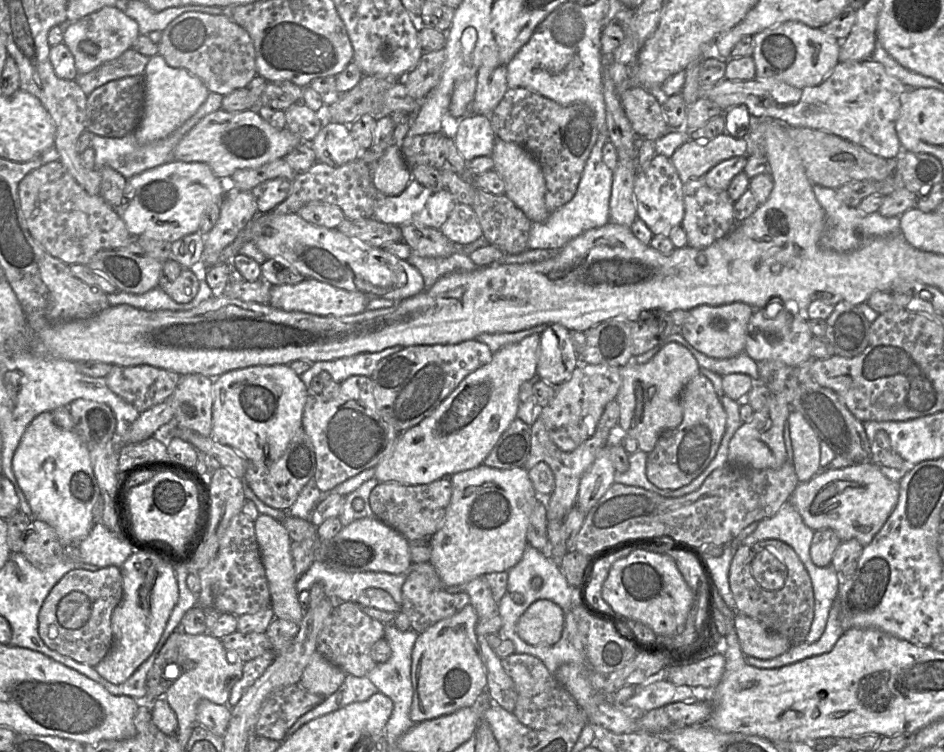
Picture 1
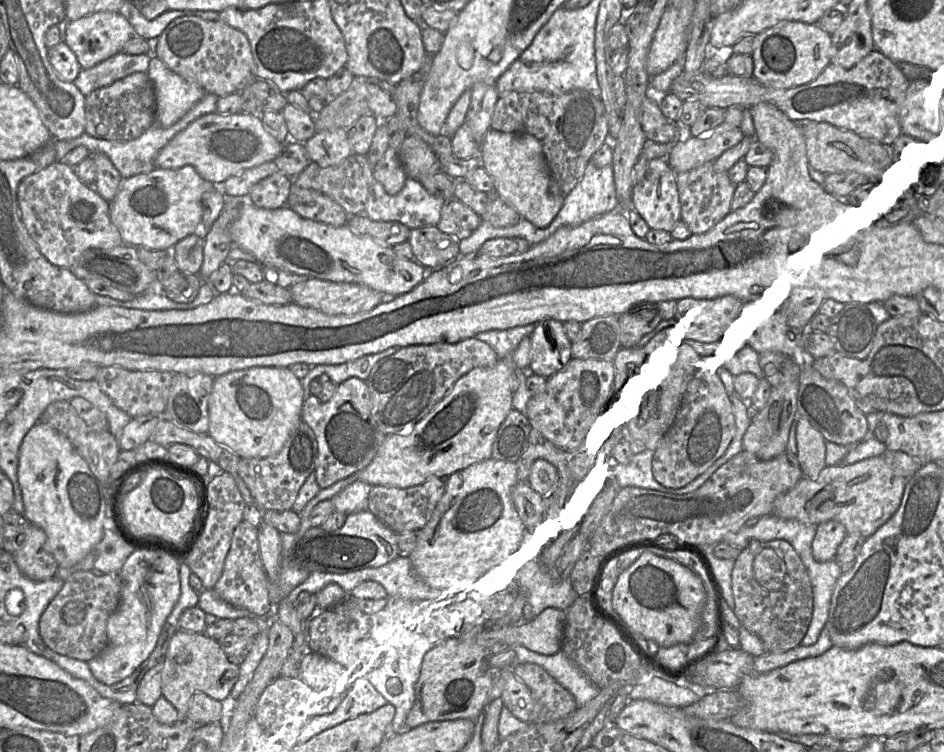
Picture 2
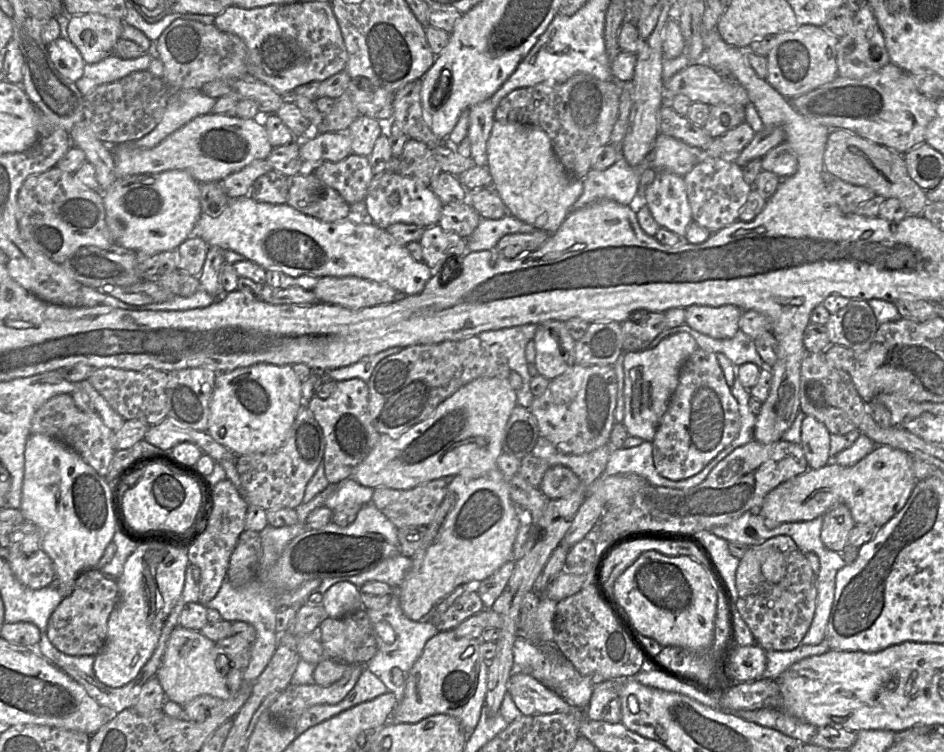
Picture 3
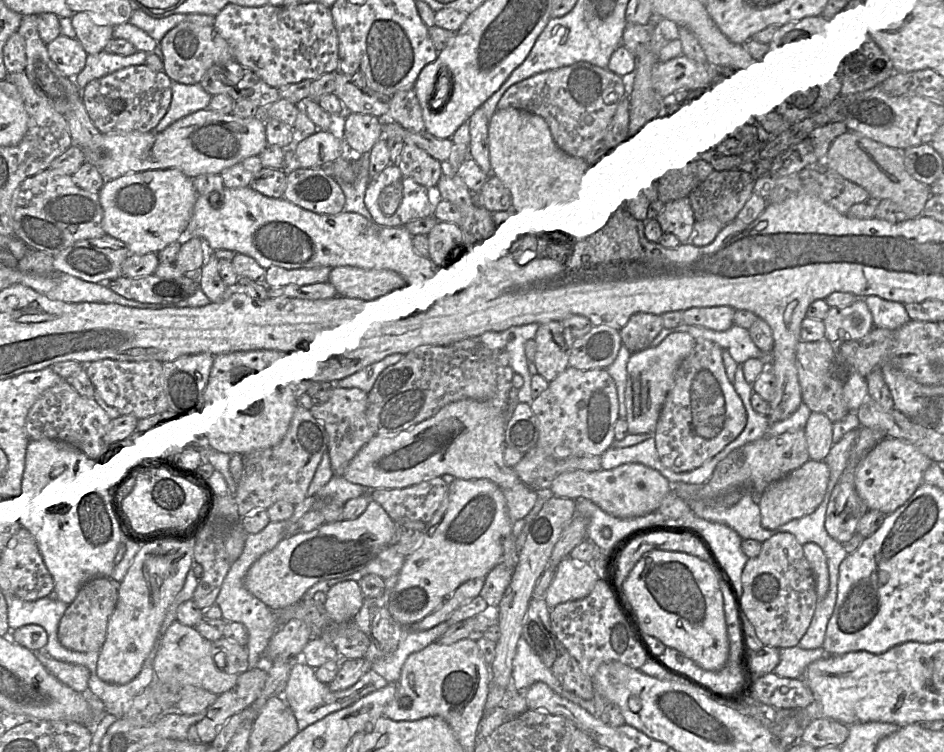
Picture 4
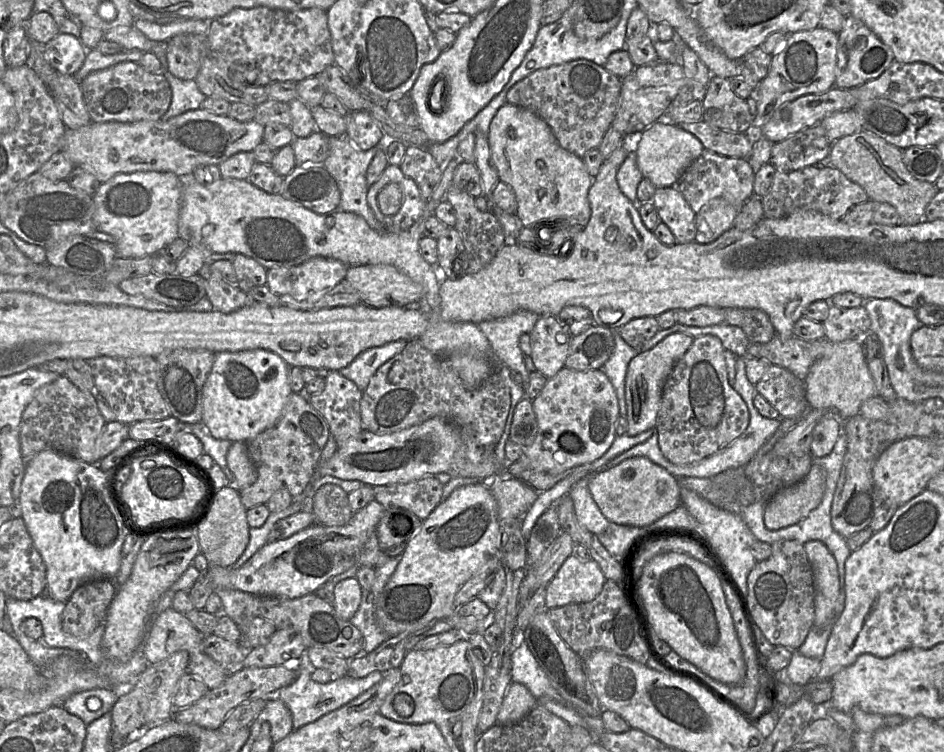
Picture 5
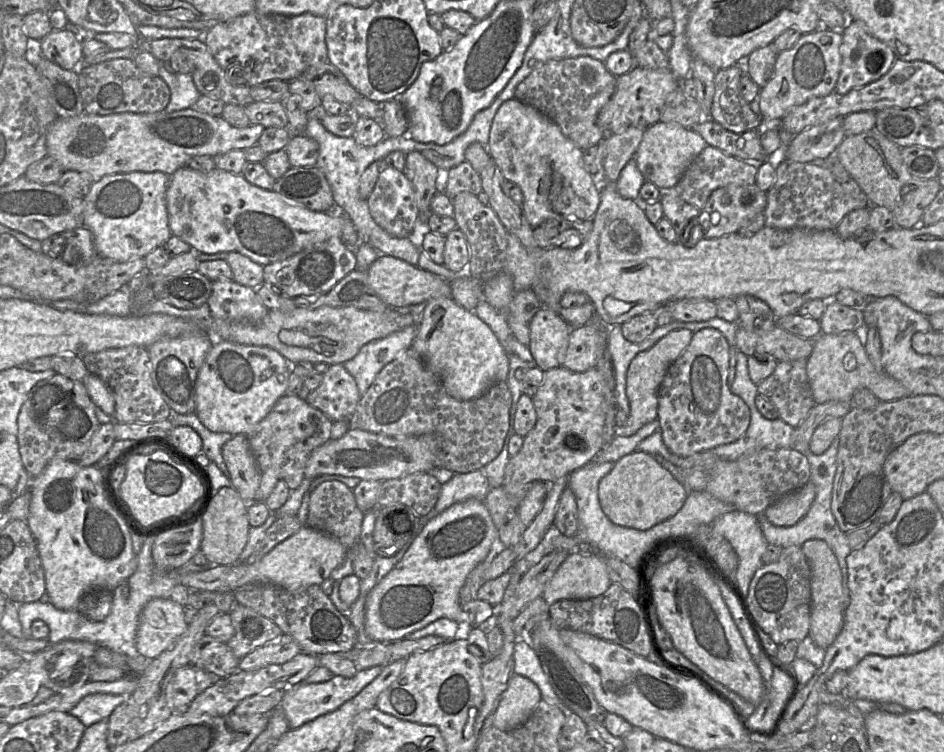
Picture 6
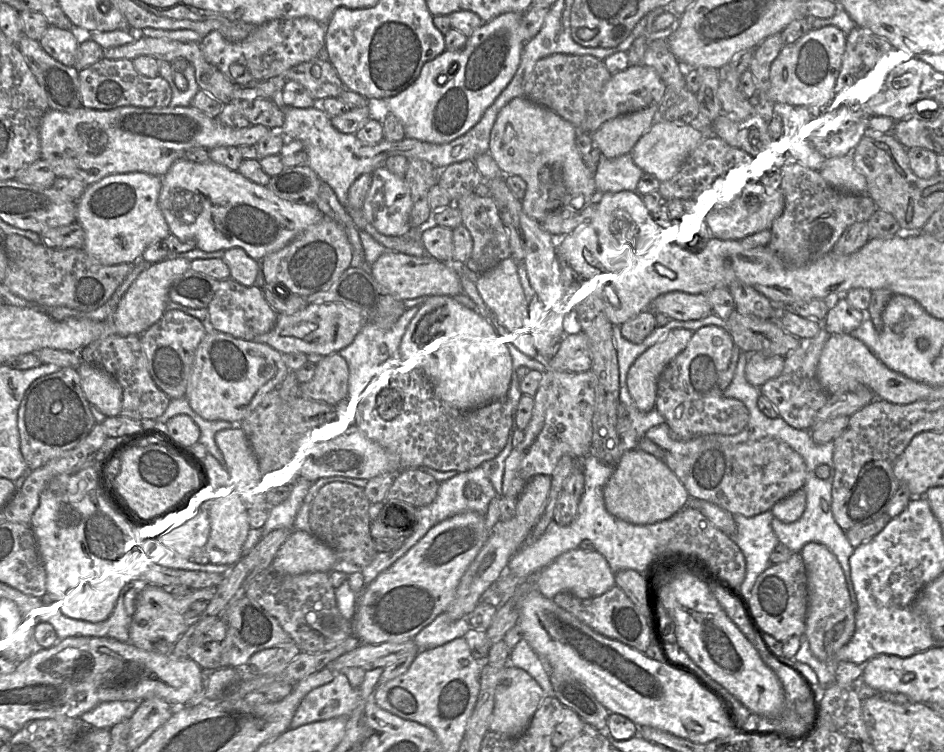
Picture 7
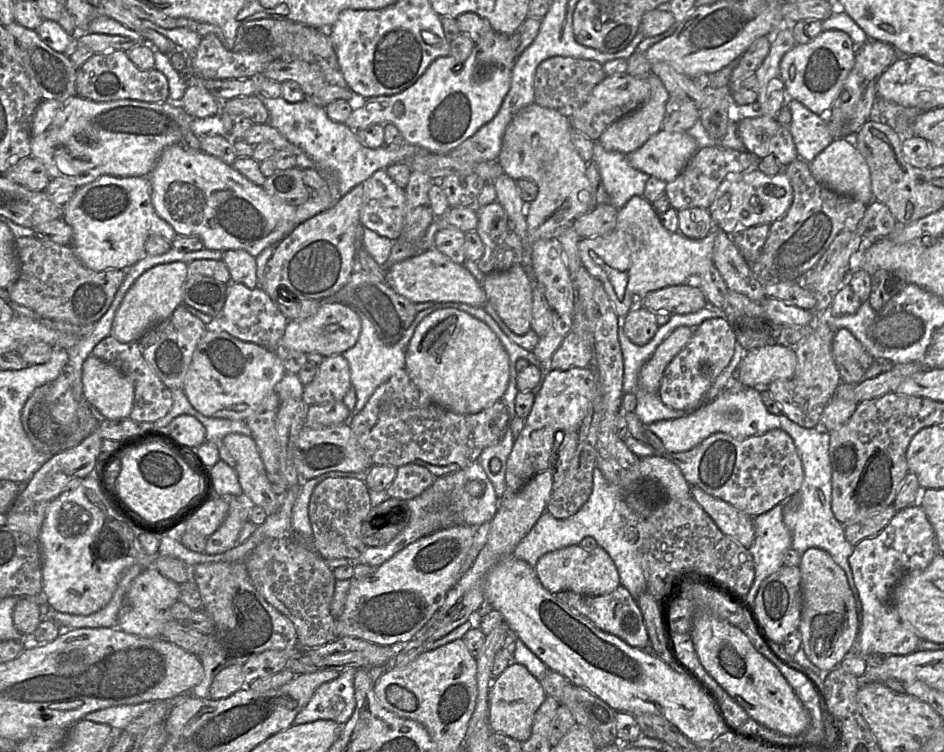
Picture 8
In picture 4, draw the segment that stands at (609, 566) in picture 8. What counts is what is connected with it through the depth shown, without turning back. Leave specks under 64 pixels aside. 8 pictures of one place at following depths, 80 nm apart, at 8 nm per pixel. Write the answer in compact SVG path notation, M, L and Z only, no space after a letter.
M564 558L555 570L555 575L546 594L549 608L568 601L582 599L590 594L599 579L604 575L593 563Z

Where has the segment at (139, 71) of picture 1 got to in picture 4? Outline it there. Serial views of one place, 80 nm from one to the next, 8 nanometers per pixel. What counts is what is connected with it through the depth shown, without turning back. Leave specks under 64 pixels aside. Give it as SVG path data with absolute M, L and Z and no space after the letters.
M102 51L98 54L88 54L83 70L75 76L74 82L83 90L85 86L95 79L111 74L122 68L144 65L147 53L137 51L130 56L121 56Z

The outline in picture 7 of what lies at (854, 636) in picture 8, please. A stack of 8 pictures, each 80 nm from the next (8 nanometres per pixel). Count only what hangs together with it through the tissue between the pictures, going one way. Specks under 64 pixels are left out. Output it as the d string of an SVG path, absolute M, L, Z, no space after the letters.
M807 543L801 556L808 580L808 611L802 637L807 639L812 654L818 660L835 665L835 655L851 640L855 632L855 609L845 575L835 555L824 545Z

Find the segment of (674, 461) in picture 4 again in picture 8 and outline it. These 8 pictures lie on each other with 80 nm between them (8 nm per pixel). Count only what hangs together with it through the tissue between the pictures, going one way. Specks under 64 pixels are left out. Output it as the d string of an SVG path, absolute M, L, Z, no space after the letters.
M724 316L707 319L693 329L688 343L664 370L658 390L662 402L676 410L695 411L702 405L702 398L712 383L730 363L736 342L735 327Z

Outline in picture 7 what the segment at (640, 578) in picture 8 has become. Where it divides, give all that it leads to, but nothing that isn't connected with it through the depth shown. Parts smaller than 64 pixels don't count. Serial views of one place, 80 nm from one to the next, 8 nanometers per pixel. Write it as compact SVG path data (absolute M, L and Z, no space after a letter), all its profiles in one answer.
M590 454L579 459L578 462L584 474L585 485L574 520L568 526L559 526L552 521L534 544L520 548L511 557L506 572L517 579L530 579L557 557L567 551L577 549L579 544L587 539L593 543L595 551L606 559L614 573L630 569L650 578L653 575L653 559L665 549L675 535L674 518L670 517L653 524L637 525L614 517L607 511L603 497L604 487L614 467Z

